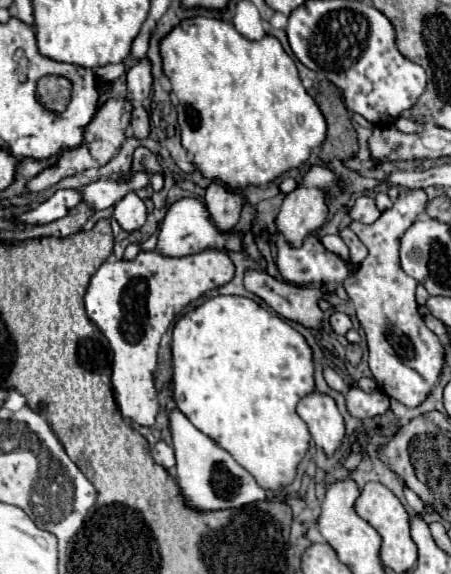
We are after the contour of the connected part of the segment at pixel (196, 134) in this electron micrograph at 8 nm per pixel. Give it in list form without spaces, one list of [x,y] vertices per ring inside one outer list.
[[[197,16],[197,18],[189,18],[183,20],[177,28],[171,30],[171,34],[161,42],[161,56],[163,56],[163,72],[165,76],[171,80],[173,86],[173,94],[179,98],[179,106],[177,106],[177,114],[179,114],[179,130],[181,130],[181,142],[183,148],[193,156],[193,164],[195,168],[207,178],[207,180],[219,180],[223,184],[227,184],[233,190],[245,190],[247,186],[265,186],[273,180],[277,180],[283,172],[289,172],[293,168],[299,168],[301,164],[305,164],[309,160],[309,154],[315,146],[321,146],[325,140],[325,118],[321,116],[321,110],[317,108],[315,100],[305,92],[301,78],[297,74],[297,68],[293,64],[293,60],[285,54],[283,46],[279,44],[277,38],[273,36],[265,36],[263,40],[251,42],[247,38],[243,38],[235,26],[231,22],[225,20],[215,20],[215,18],[205,18],[205,16]]]

